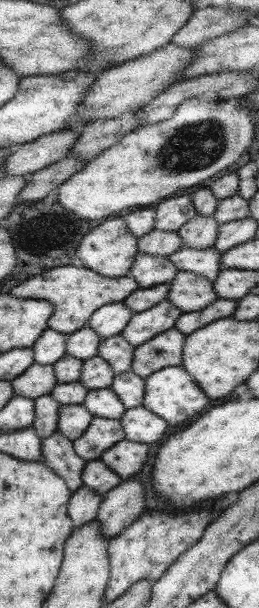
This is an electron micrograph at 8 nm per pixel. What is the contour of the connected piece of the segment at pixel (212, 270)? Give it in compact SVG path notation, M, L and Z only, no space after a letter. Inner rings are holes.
M185 246L168 256L169 262L177 271L193 272L211 283L217 278L217 273L222 268L219 257L221 257L221 252L217 252L214 247L195 250L195 248Z

